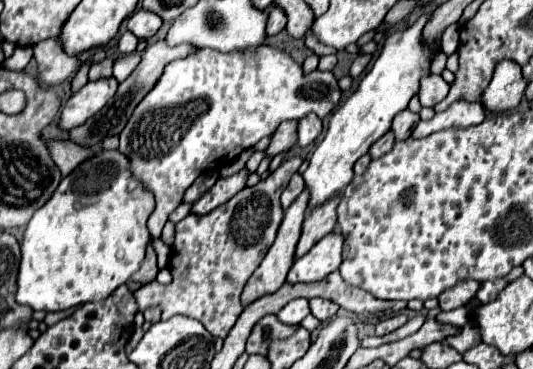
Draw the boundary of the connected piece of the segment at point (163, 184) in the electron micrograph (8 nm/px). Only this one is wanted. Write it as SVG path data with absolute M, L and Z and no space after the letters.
M262 46L260 52L256 48L252 52L228 54L212 48L200 48L188 58L170 62L162 72L162 78L142 98L128 124L120 132L120 152L132 162L132 174L136 180L132 186L142 180L142 184L152 190L156 198L156 208L148 220L152 238L160 236L170 212L182 202L186 188L192 186L200 172L222 168L244 150L258 144L264 136L270 136L284 120L304 118L310 112L318 114L320 118L328 116L340 104L340 98L342 90L334 72L314 70L304 74L302 66L298 66L286 52L272 46Z

